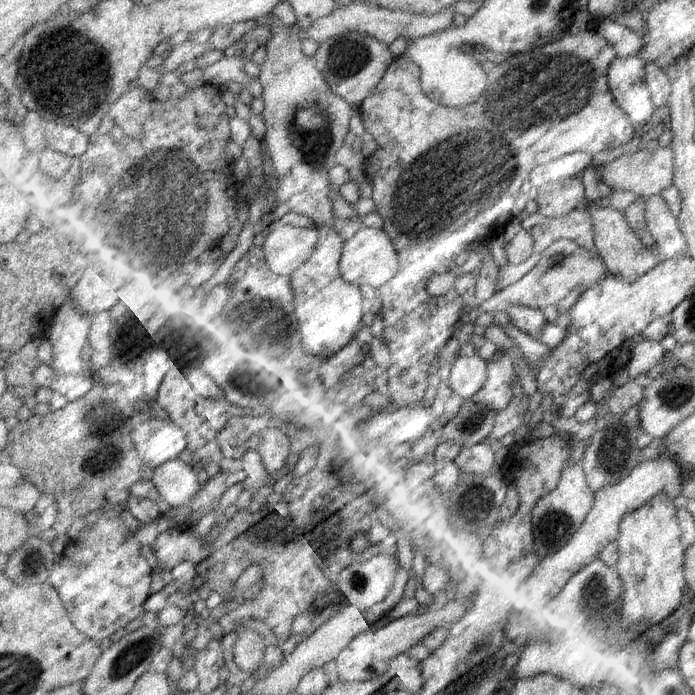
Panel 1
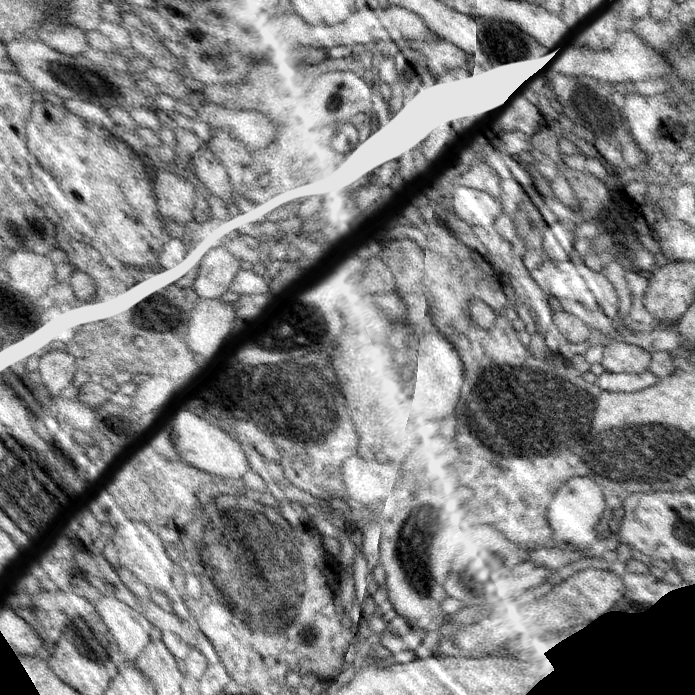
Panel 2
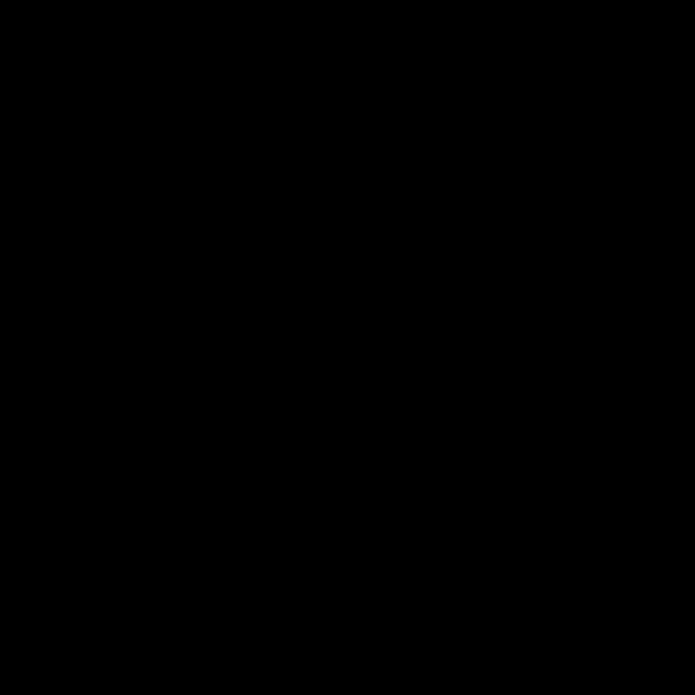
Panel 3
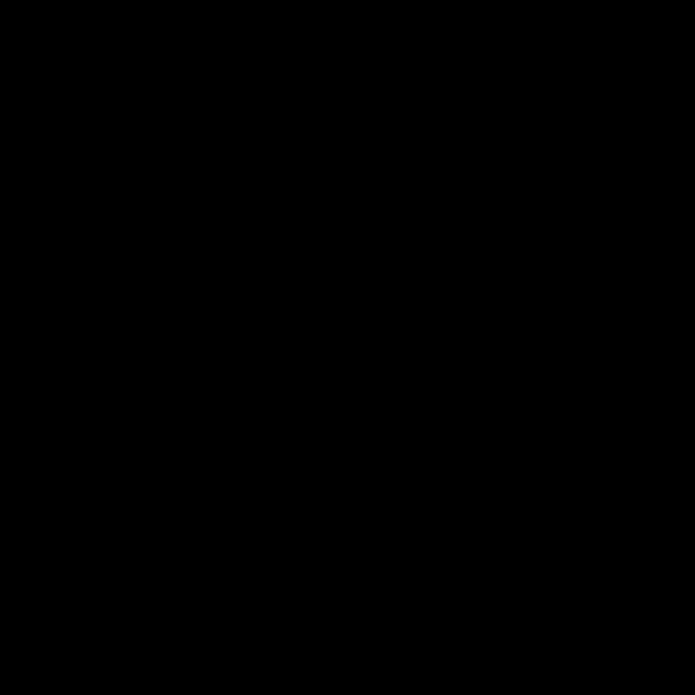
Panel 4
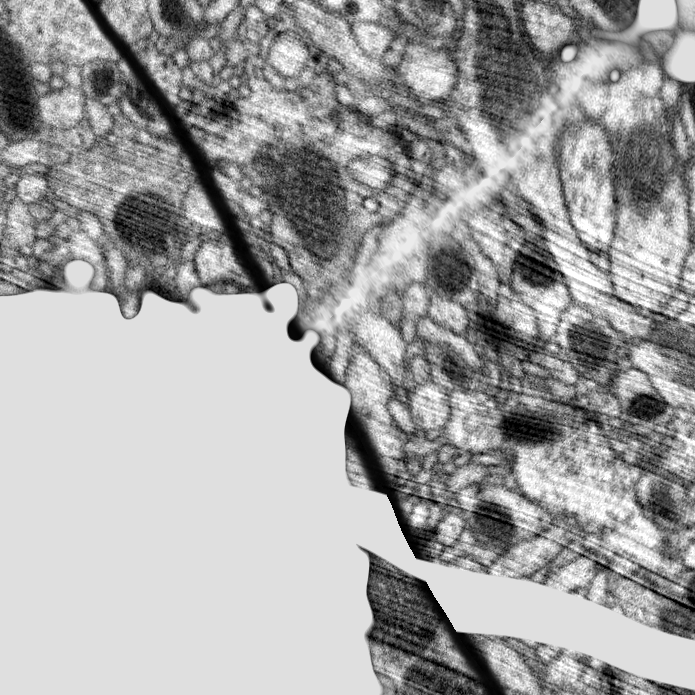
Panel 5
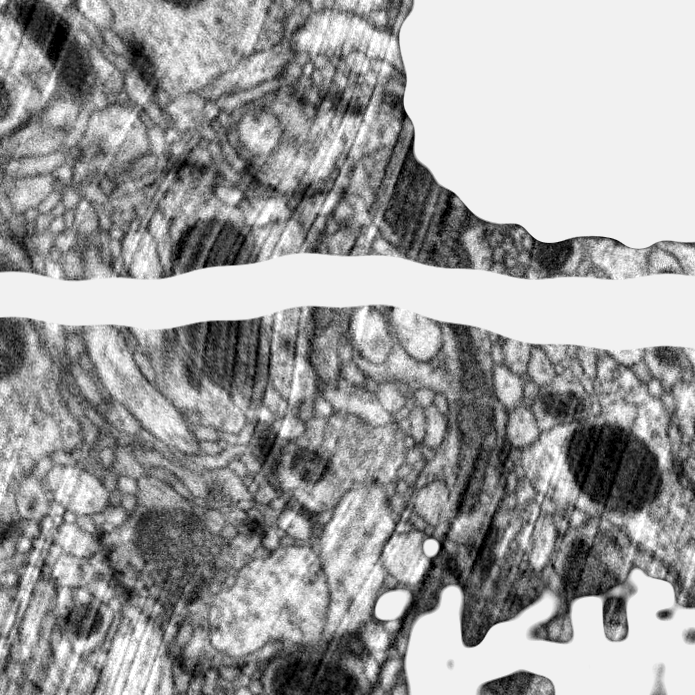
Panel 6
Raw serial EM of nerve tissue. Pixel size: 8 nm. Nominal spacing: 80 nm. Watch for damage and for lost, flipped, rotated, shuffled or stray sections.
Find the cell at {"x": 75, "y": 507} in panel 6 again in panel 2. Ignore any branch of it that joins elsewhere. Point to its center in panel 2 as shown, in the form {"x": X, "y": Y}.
{"x": 144, "y": 551}

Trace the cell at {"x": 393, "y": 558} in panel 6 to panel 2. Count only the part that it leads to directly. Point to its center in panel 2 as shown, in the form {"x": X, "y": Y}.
{"x": 432, "y": 378}

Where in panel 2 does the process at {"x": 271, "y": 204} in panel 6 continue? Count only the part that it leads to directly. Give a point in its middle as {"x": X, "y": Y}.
{"x": 218, "y": 271}

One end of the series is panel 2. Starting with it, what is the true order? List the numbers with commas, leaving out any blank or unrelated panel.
2, 1, 5, 6

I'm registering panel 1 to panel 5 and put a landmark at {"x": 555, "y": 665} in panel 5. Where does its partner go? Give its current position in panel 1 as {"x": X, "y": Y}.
{"x": 674, "y": 182}

